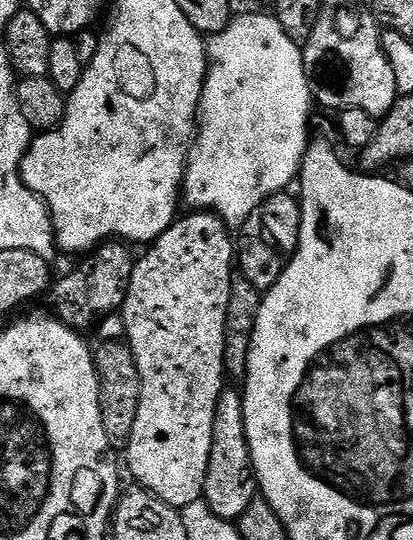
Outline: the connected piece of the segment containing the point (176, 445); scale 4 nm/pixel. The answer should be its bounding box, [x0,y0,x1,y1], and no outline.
[122,211,234,511]

